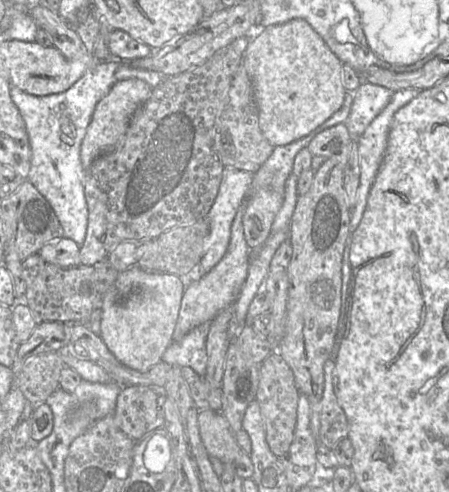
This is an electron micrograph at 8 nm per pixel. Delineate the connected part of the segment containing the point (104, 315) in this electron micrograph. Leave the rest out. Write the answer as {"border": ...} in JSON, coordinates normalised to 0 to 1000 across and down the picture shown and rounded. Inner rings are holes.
{"border":[[[305,539],[265,553],[252,583],[225,608],[220,681],[265,736],[296,752],[325,756],[361,732],[363,717],[385,695],[385,677],[414,581],[412,565],[385,557],[330,553]]]}

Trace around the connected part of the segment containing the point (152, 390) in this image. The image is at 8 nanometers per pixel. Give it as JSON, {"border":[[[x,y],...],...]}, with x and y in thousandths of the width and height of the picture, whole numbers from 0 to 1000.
{"border":[[[278,785],[265,799],[254,846],[267,872],[303,898],[327,880],[363,868],[363,823],[372,809],[365,785]]]}

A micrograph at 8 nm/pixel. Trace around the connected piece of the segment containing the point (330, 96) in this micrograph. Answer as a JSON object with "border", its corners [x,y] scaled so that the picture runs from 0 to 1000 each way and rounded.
{"border":[[[659,37],[592,55],[581,69],[557,81],[539,132],[563,175],[579,264],[610,299],[635,297],[684,276],[764,213],[771,193],[762,165],[764,128],[693,51],[675,39]]]}

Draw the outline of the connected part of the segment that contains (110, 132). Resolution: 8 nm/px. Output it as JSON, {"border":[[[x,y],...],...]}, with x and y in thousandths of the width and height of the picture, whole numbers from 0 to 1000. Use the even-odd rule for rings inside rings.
{"border":[[[290,159],[258,167],[214,213],[178,301],[187,346],[229,311],[252,303],[278,272],[301,226],[332,199],[339,179],[318,163]]]}

